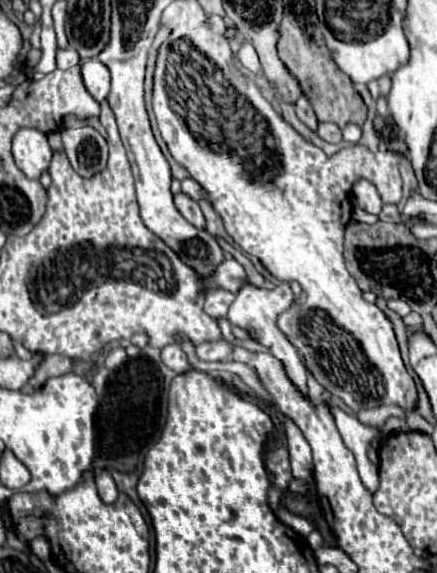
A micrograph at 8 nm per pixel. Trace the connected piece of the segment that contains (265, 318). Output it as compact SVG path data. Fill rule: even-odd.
M296 281L291 282L290 285L288 285L288 283L282 283L282 285L274 287L274 289L262 289L262 287L254 287L252 283L246 283L246 285L242 285L240 291L236 293L236 299L234 299L234 303L230 305L230 309L228 309L228 319L230 319L232 325L242 327L242 329L248 329L256 341L260 341L262 345L270 347L272 355L282 361L288 379L290 379L290 381L294 383L294 387L308 399L306 367L302 365L302 359L300 359L300 355L296 353L296 349L290 345L290 341L286 341L286 337L282 335L282 331L276 329L276 325L274 325L276 317L278 317L280 313L284 313L284 311L294 303L294 295L298 297L301 293L301 286Z

